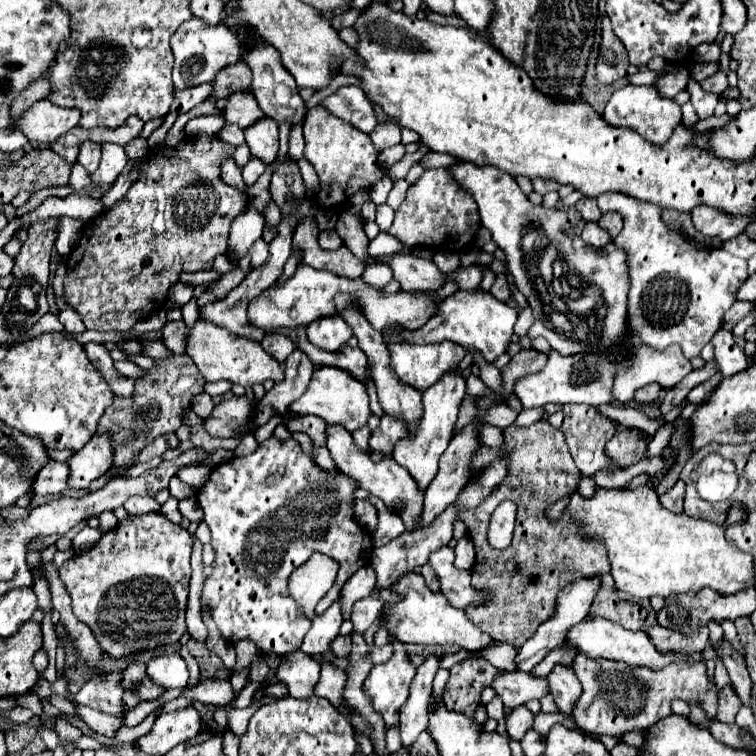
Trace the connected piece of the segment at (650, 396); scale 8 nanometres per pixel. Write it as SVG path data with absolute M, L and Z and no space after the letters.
M652 384L650 388L640 388L640 390L636 392L636 402L640 402L640 404L650 404L650 402L658 400L660 394L662 394L662 390L660 390L660 388L654 388L654 384Z

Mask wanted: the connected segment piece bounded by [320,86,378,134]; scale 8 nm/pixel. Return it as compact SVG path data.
M340 86L332 96L324 98L322 104L332 116L356 126L364 134L370 134L378 122L372 104L358 86Z

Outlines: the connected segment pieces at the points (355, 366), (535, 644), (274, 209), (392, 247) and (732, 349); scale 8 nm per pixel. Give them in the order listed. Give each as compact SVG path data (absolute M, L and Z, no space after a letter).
M298 328L298 348L302 348L310 360L314 364L320 366L336 366L346 370L352 378L356 378L358 382L366 382L366 354L360 348L350 348L350 346L342 346L336 352L328 352L322 348L316 348L312 344L308 344L306 340L306 332L304 328Z
M600 576L580 578L580 580L570 582L568 586L564 586L564 588L558 592L554 614L552 614L544 624L538 626L536 634L534 634L530 640L526 640L526 644L522 646L522 650L516 654L516 666L518 666L518 670L522 670L522 672L532 672L534 664L538 664L538 660L542 660L542 658L546 656L546 652L550 652L550 650L562 646L562 642L568 638L568 630L570 630L574 624L578 624L580 620L584 620L584 618L588 616L590 606L592 606L592 602L594 602L594 596L596 596L600 584L602 584Z
M270 199L268 206L266 207L264 217L269 226L276 226L281 220L280 210L272 199Z
M380 232L374 240L370 240L370 244L368 244L368 254L370 256L388 256L388 254L394 254L394 252L398 252L398 250L404 250L406 246L404 244L400 244L400 242L396 242L392 236L388 236L386 232Z
M720 328L712 340L716 348L716 362L720 366L720 374L730 378L746 368L746 356L742 354L742 348L734 344L734 338L728 330Z

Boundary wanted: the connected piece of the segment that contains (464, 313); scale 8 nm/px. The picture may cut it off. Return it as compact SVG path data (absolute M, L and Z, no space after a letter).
M478 288L478 292L466 292L458 290L456 294L444 298L440 302L438 316L432 316L424 328L418 332L400 332L400 334L384 334L386 344L394 342L410 342L410 344L432 344L432 342L444 342L450 340L454 344L460 344L466 350L480 350L486 364L492 364L500 354L506 352L510 346L514 324L516 324L518 312L504 302L496 300L490 292L484 292Z

